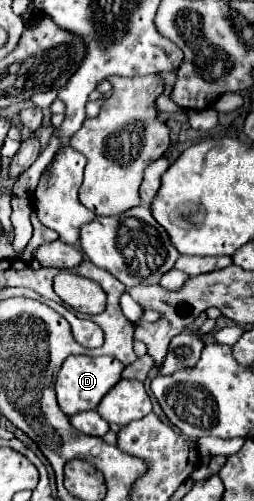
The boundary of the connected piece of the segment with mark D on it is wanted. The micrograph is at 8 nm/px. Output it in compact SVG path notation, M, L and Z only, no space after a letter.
M70 355L62 369L58 371L56 379L56 395L60 409L70 417L80 411L96 409L100 399L120 381L124 365L114 357L88 357L88 355Z

